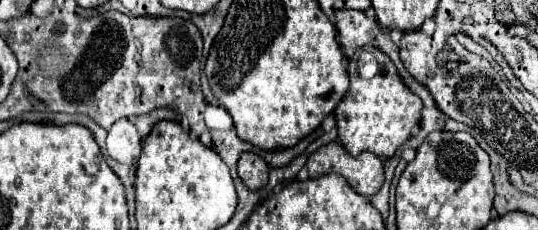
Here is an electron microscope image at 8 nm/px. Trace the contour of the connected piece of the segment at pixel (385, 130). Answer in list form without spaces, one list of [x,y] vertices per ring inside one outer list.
[[[378,51],[378,73],[374,79],[366,81],[358,77],[354,63],[348,67],[350,89],[344,99],[338,103],[334,115],[338,125],[338,141],[348,149],[350,155],[360,155],[362,151],[370,151],[378,157],[392,157],[396,149],[410,137],[410,131],[420,121],[422,101],[414,95],[398,75],[394,63],[386,53]]]

